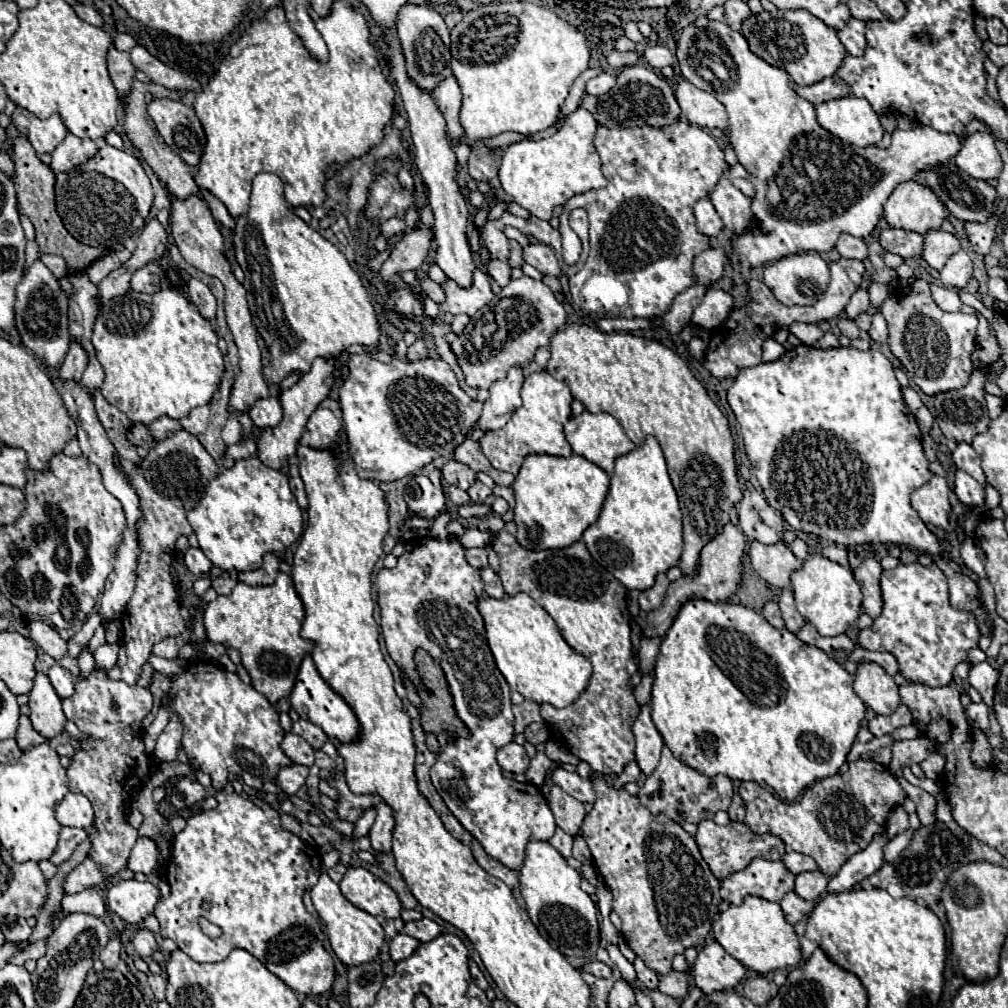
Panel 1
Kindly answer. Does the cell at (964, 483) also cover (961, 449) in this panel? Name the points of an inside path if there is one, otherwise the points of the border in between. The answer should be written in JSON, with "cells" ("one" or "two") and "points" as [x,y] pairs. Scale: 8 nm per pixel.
{"cells":"two","points":[[954,470],[964,470],[964,472],[970,474],[972,478],[975,478],[978,482],[981,482],[982,486],[985,487]]}

